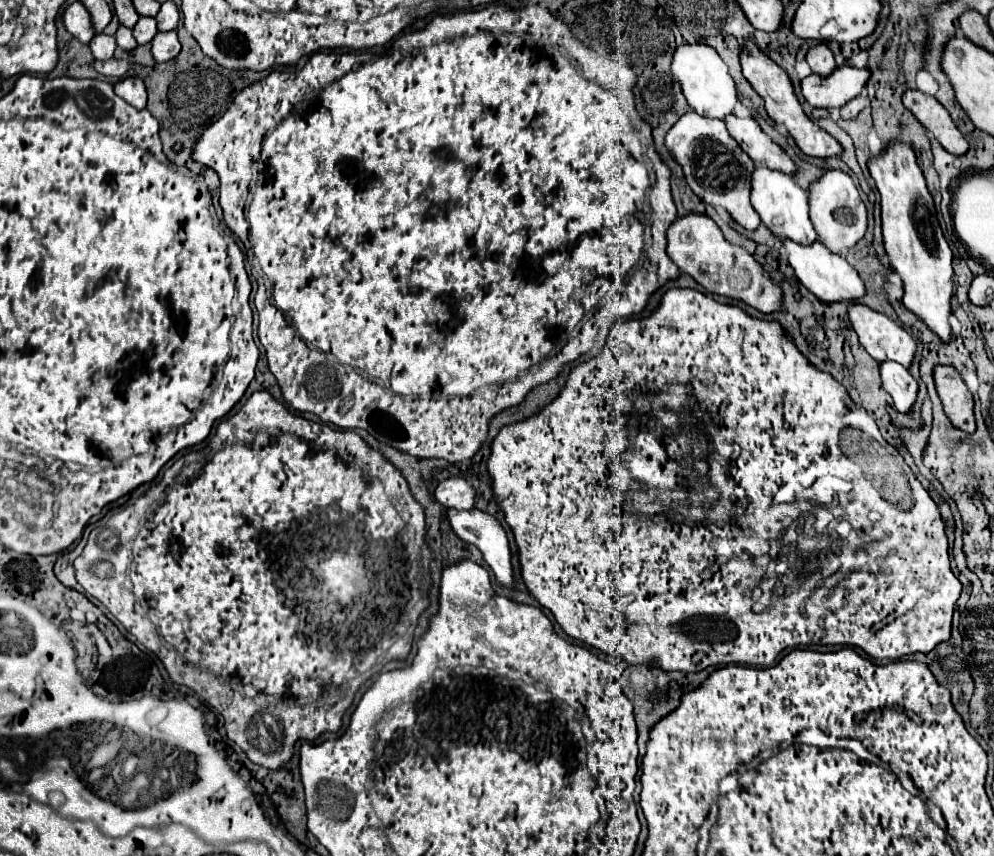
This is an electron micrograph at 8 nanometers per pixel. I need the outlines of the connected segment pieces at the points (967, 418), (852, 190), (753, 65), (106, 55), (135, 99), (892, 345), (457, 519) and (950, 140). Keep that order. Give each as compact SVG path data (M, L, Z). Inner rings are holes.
M935 367L935 387L951 423L965 433L975 433L973 395L959 371L955 367Z
M827 171L817 183L811 185L809 209L817 235L825 239L825 247L833 253L853 247L867 231L867 209L853 179L843 171Z
M745 39L743 43L743 49L741 49L741 69L743 69L743 77L751 83L751 87L763 97L765 101L765 111L767 115L775 121L775 123L783 123L791 137L795 139L795 143L799 145L799 149L805 153L805 155L811 155L811 157L839 157L841 155L841 145L837 139L833 139L827 131L823 131L819 125L815 125L803 111L795 91L793 91L793 83L789 79L789 75L783 71L783 67L779 67L775 61L771 61L769 55L765 55L757 43L753 39Z
M97 33L91 41L91 51L93 51L93 57L95 59L101 59L101 61L107 61L113 57L115 49L117 49L117 43L115 43L115 37L111 35L105 35L105 33Z
M127 77L123 81L119 81L115 85L115 93L125 99L129 105L133 105L135 109L145 109L147 105L147 91L141 79L137 77Z
M853 305L849 309L849 319L859 335L865 351L877 361L895 361L905 369L911 367L917 341L903 331L903 327L891 321L883 313L875 313L865 305Z
M449 509L447 513L449 517L449 523L453 527L453 531L465 541L465 543L471 543L475 545L485 563L493 569L495 577L497 577L497 583L503 587L503 589L515 589L515 571L513 571L513 565L511 565L511 549L509 549L509 539L507 539L507 533L505 529L501 527L501 523L489 515L489 513L483 513L483 511L457 511L457 509Z
M911 89L903 95L903 103L919 119L919 123L943 145L945 151L957 157L967 153L969 149L967 139L951 121L949 111L945 111L943 105L935 97Z

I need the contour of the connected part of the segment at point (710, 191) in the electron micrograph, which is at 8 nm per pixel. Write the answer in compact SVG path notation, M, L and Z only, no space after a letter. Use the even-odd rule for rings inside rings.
M689 111L669 129L665 143L671 155L683 167L687 185L703 203L713 205L715 209L725 209L731 219L747 231L755 231L761 225L759 213L749 201L751 171L755 171L755 165L739 147L739 143L735 143L735 139L729 135L723 121L701 117L695 111Z

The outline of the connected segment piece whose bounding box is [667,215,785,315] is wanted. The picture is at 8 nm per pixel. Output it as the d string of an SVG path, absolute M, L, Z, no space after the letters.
M687 215L677 219L669 227L667 239L667 255L673 259L673 263L683 273L689 273L709 293L743 301L745 305L751 305L765 315L785 311L783 289L771 281L769 273L761 267L761 263L757 263L745 249L727 243L721 229L707 215Z

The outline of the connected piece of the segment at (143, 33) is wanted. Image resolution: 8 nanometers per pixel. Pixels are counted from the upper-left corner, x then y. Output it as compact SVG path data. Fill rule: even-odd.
M141 17L137 21L137 25L133 27L133 35L137 39L139 45L147 45L151 43L151 39L157 35L157 21L153 17Z

